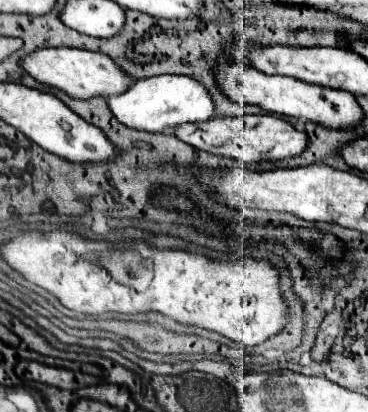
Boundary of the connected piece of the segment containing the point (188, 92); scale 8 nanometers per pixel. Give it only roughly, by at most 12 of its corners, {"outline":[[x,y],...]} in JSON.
{"outline":[[152,76],[108,100],[118,122],[166,132],[216,118],[206,86]]}

